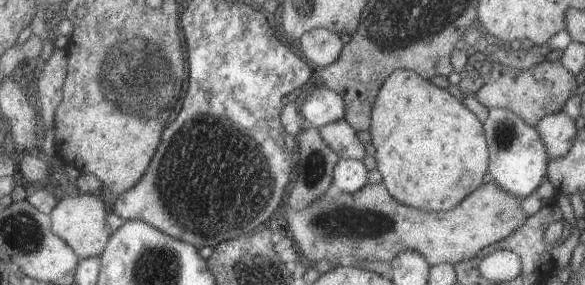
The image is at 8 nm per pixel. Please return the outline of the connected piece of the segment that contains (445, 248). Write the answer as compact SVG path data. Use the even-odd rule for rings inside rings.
M490 181L465 196L451 210L429 212L396 202L387 193L382 182L368 183L352 194L340 192L333 198L323 194L301 210L291 210L287 206L285 208L287 222L285 228L292 239L292 244L295 248L297 247L300 259L307 265L319 260L333 260L336 265L350 265L354 260L355 264L358 264L359 261L391 261L397 254L405 252L405 250L419 252L430 266L440 263L454 265L457 262L470 260L475 254L480 253L485 246L503 240L513 230L521 226L526 218L521 210L520 202L521 199L508 194Z

